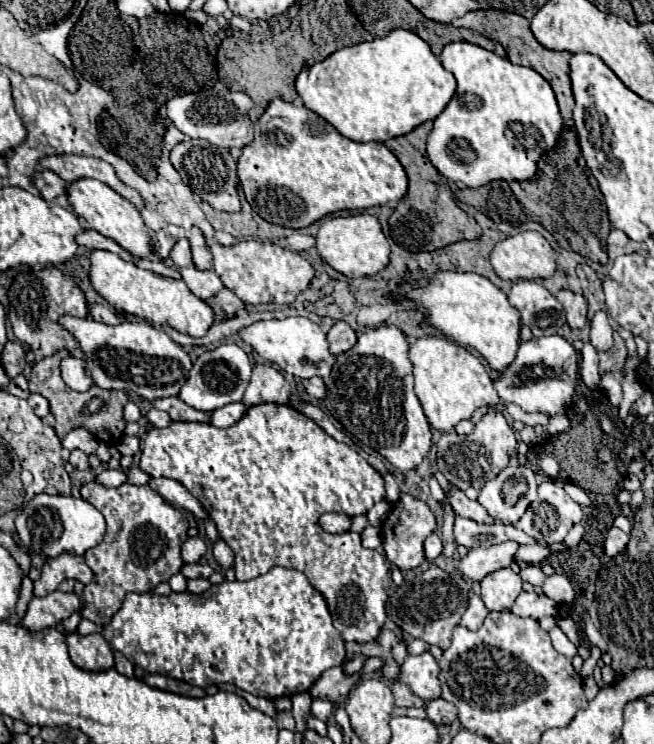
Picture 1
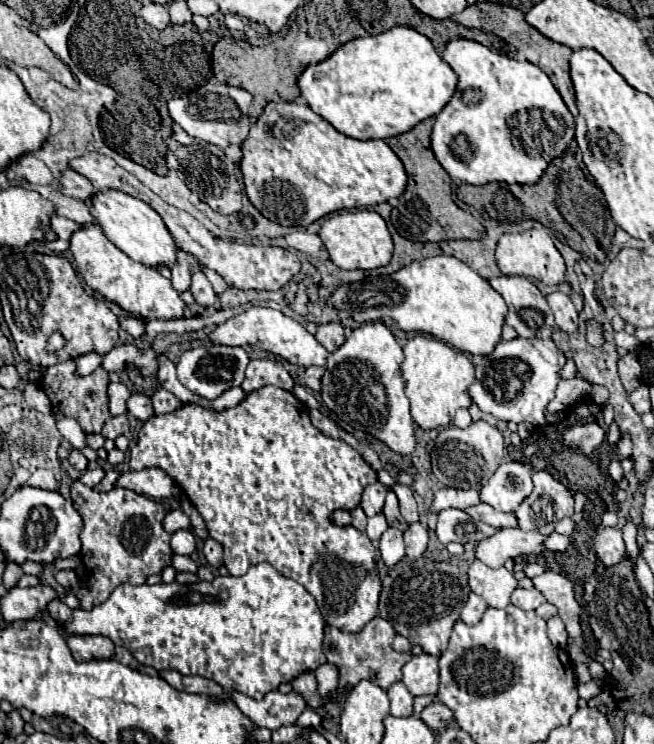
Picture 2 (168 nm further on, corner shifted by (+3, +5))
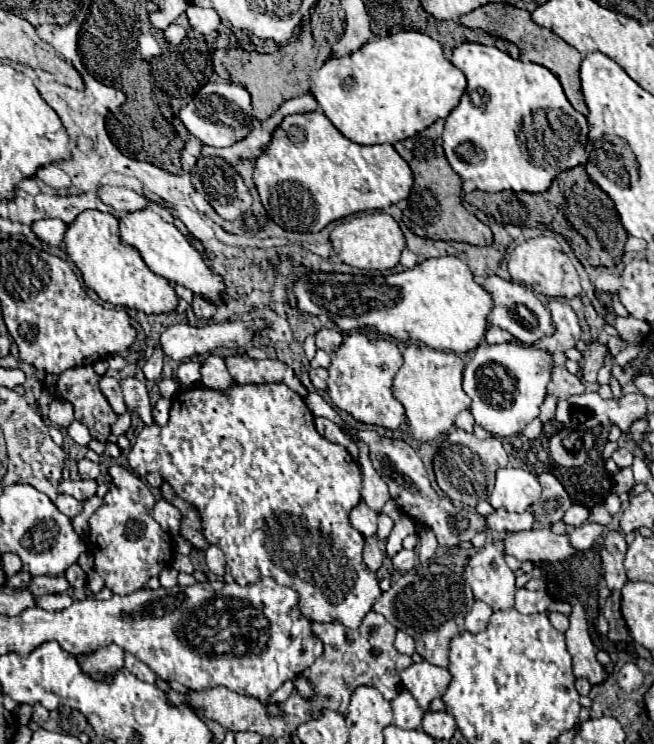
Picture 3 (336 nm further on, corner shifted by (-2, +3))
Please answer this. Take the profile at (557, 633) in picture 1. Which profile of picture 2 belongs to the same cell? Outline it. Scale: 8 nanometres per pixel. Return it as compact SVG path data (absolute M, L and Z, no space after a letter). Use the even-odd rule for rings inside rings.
M554 615L550 621L548 621L548 637L552 641L552 645L564 649L566 643L568 643L568 633L566 633L566 627L562 623L562 619L558 615Z

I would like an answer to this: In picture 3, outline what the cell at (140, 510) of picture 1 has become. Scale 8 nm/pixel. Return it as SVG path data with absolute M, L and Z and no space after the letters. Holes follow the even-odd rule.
M113 465L113 487L103 497L101 507L91 517L91 533L89 533L89 551L95 557L95 571L103 577L105 587L109 587L117 595L127 595L137 589L143 589L147 579L157 577L163 567L167 567L173 559L173 543L171 537L159 527L159 523L153 519L151 509L155 505L155 497L151 489L135 477L129 469L121 465Z

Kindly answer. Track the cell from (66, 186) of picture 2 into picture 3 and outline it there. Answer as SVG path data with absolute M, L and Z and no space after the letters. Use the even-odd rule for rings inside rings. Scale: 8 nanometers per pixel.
M105 185L105 187L101 187L99 197L101 197L103 203L107 203L115 211L123 211L123 213L141 211L149 203L149 199L143 193L137 193L137 191L129 189L129 187L111 187L111 185Z

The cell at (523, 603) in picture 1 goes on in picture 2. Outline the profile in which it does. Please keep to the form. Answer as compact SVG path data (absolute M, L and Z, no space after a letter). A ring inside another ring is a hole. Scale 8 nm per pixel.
M518 587L514 593L512 593L512 605L520 607L520 609L538 609L542 603L546 603L544 595L538 591L538 589L522 589Z

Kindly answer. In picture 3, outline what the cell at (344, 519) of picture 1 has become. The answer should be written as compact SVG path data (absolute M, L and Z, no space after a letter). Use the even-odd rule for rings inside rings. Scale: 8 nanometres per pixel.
M363 501L351 511L351 525L363 535L363 537L373 537L377 531L377 513L371 511Z

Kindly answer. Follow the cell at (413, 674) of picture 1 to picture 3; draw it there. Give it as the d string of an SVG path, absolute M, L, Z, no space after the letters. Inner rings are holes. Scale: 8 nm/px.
M421 661L401 671L401 681L405 689L417 699L419 707L427 711L433 699L445 695L451 683L451 675L447 669L431 665L429 661Z

